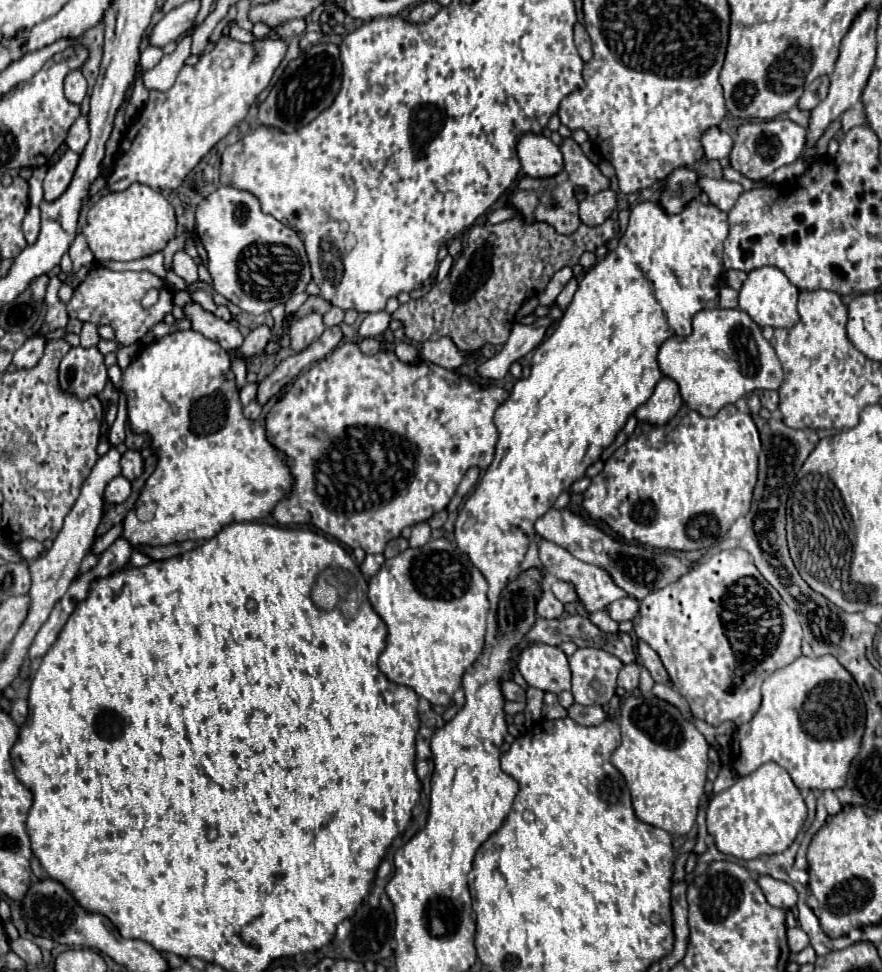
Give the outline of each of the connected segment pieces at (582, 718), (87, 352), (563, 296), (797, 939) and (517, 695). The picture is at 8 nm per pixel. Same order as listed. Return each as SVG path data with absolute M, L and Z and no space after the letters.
M576 702L568 708L568 716L582 726L596 726L608 718L608 714L600 706L582 706Z
M70 348L58 370L60 390L86 400L98 396L108 382L108 368L98 348Z
M572 278L572 280L566 284L566 288L558 294L558 298L556 298L556 306L558 306L560 310L562 310L562 308L566 308L566 306L570 304L570 300L574 298L576 288L578 288L578 282L576 282L576 278Z
M790 928L788 930L788 946L794 954L804 950L808 944L810 944L810 940L808 940L808 934L804 930L800 930L800 928Z
M502 680L500 688L502 688L502 694L504 694L506 700L514 700L514 702L524 702L526 700L524 690L514 680Z

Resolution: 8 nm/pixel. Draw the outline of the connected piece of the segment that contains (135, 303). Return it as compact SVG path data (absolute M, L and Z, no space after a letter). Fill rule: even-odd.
M96 266L88 272L84 282L74 290L72 300L68 302L68 316L78 318L82 322L92 324L108 324L116 332L116 342L120 346L132 346L138 340L146 336L146 332L164 320L166 314L170 314L174 308L174 294L166 282L166 278L160 278L148 270L142 272L112 272L108 268ZM148 290L160 290L160 298L156 306L142 308L140 300Z

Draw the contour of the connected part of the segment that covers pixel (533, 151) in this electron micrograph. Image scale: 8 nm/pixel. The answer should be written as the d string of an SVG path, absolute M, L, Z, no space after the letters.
M526 134L518 140L518 156L522 170L530 178L556 176L564 168L560 148L546 136Z

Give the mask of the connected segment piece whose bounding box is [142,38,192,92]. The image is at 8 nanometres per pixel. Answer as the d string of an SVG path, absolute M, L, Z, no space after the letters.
M182 38L172 54L164 56L152 70L144 72L142 74L144 86L148 90L162 90L162 92L170 90L178 78L178 72L184 66L184 60L190 56L190 44L192 44L190 38Z

